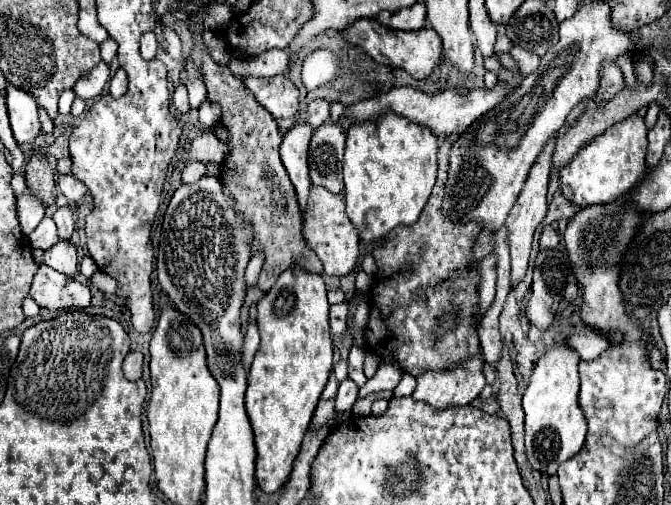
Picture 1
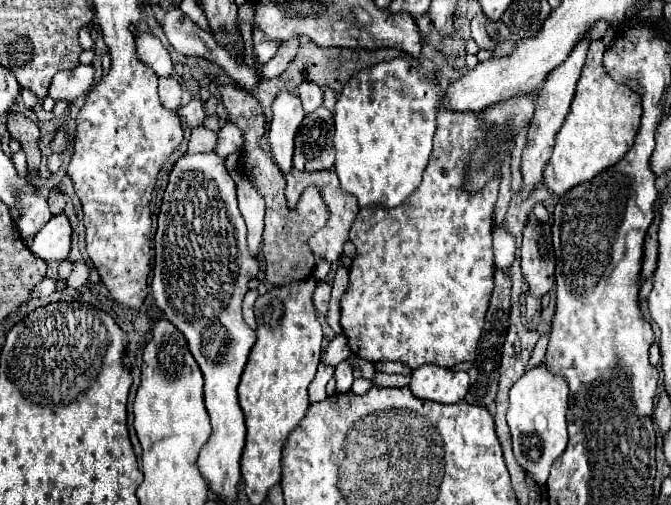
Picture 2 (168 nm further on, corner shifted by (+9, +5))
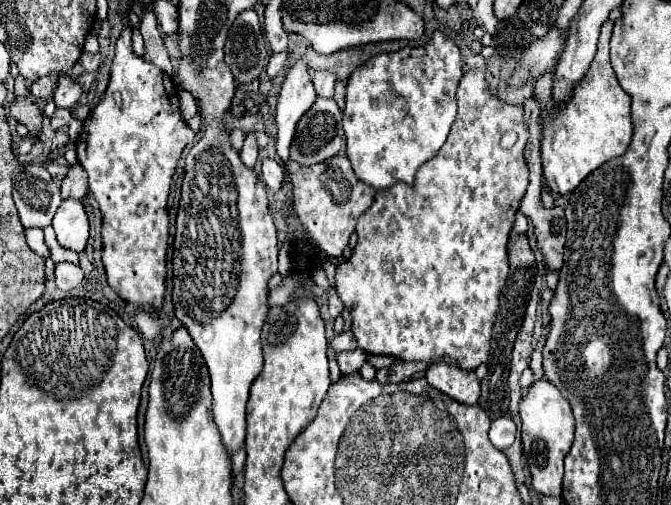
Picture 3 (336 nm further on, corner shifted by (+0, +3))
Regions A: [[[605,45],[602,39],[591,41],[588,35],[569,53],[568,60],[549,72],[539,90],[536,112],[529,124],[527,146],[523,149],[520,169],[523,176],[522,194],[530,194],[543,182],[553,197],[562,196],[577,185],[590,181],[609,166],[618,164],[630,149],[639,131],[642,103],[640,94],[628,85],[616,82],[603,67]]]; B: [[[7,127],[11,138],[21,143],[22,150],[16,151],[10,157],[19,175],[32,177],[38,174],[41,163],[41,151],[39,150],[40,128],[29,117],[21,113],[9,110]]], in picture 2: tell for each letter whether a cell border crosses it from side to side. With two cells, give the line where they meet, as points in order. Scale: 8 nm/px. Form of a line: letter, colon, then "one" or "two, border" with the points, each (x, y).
A: two, border (590, 43), (568, 112), (555, 135), (551, 154), (542, 170), (542, 181)
B: two, border (22, 149), (26, 163), (29, 176)

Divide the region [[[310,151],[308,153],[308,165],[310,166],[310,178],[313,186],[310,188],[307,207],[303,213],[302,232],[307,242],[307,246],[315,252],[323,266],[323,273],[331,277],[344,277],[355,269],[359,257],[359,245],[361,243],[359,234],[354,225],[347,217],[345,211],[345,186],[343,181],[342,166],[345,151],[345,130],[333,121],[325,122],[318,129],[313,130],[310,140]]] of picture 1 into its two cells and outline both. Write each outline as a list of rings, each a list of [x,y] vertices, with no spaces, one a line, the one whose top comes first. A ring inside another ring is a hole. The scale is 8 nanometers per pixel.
[[[333,121],[313,130],[308,153],[311,183],[322,186],[332,194],[345,191],[342,166],[345,151],[345,130]]]
[[[311,186],[307,207],[303,215],[302,232],[307,246],[315,252],[323,266],[323,273],[331,277],[344,277],[355,269],[359,257],[359,234],[347,217],[345,195],[332,194],[322,186]]]

